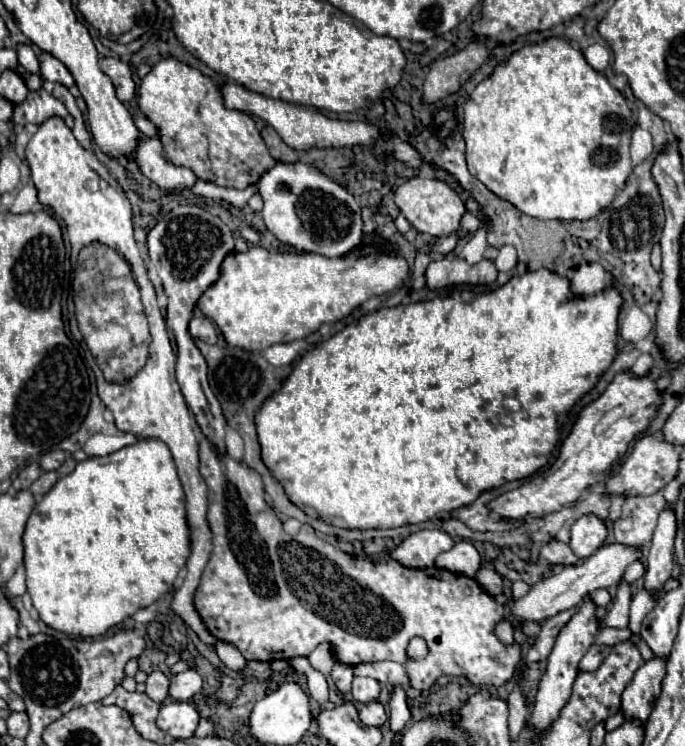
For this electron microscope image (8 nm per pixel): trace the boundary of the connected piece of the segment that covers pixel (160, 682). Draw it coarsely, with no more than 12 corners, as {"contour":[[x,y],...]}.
{"contour":[[151,672],[145,694],[157,704],[169,696],[169,678]]}

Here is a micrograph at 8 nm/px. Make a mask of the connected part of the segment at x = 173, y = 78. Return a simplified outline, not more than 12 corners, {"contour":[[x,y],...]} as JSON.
{"contour":[[165,58],[137,102],[165,158],[247,188],[277,164],[253,118]]}

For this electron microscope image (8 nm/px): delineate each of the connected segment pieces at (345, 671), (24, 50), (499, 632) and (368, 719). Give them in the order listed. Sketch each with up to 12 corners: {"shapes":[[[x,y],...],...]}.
{"shapes":[[[333,666],[331,677],[341,693],[350,692],[352,666]],[[19,44],[19,64],[39,74],[37,54],[31,46]],[[509,620],[495,624],[495,636],[511,644],[513,626]],[[367,702],[359,710],[365,726],[383,726],[387,712],[381,702]]]}

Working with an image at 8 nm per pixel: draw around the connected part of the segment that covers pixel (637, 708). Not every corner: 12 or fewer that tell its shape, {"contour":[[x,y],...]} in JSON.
{"contour":[[665,658],[643,664],[621,694],[627,720],[645,724],[665,678]]}

